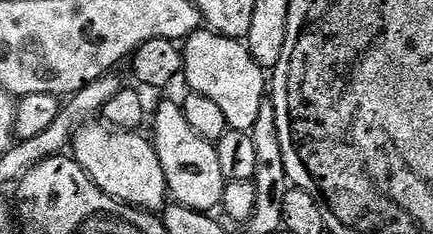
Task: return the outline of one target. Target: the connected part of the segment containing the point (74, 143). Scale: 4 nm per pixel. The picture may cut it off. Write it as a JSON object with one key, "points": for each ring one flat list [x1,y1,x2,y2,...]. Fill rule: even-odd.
{"points":[[84,124,70,143,71,157,88,174,88,179,102,192,127,206,149,212,163,211,170,195,155,145,140,132,121,132,107,124]]}

